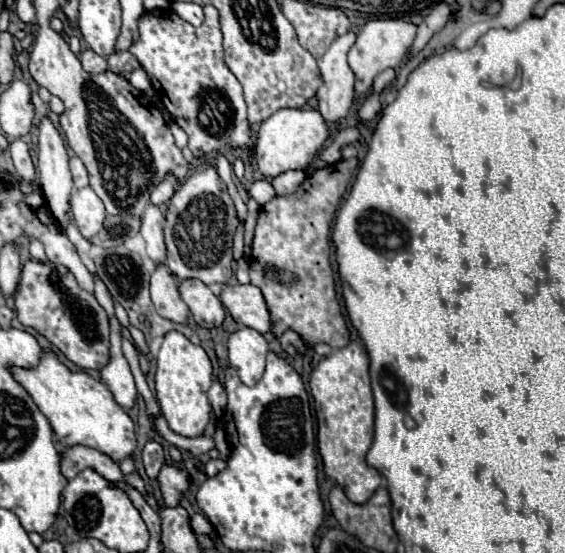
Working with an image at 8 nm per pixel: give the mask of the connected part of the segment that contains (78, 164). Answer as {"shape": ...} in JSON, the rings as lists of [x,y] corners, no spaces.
{"shape":[[[71,157],[69,159],[69,167],[71,167],[71,173],[73,173],[73,183],[75,187],[85,187],[89,185],[89,179],[87,179],[87,169],[83,165],[83,161],[79,157]]]}

